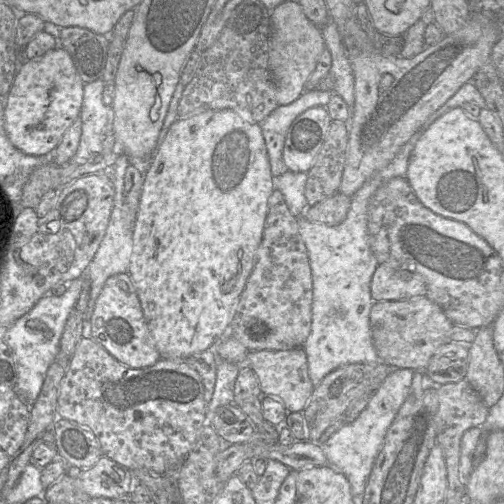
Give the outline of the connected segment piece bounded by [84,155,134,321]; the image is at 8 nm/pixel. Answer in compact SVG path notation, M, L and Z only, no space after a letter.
M121 155L117 158L112 166L107 167L102 171L106 172L106 175L112 181L114 188L114 201L105 235L92 261L85 269L85 273L88 273L90 278L90 295L86 313L84 315L84 320L91 320L95 309L96 300L106 280L112 275L128 273L129 271L130 258L133 248L134 230L133 215L130 214L130 210L124 203L124 175L129 165L130 163L128 157L126 155Z

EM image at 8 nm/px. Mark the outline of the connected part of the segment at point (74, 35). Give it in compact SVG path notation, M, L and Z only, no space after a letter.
M71 26L61 29L60 43L71 56L83 83L101 79L107 60L109 35Z

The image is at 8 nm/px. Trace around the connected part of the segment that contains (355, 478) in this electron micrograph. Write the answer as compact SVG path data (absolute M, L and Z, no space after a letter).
M392 369L379 388L370 396L366 407L359 416L353 422L342 426L320 446L329 465L338 468L347 478L353 497L364 494L387 430L410 394L414 372L411 369Z

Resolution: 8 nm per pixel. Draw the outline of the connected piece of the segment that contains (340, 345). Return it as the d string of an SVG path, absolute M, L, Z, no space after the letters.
M469 81L426 120L385 168L373 174L351 197L349 211L341 224L328 226L311 222L303 216L297 217L299 232L308 253L312 273L312 324L304 350L308 374L314 387L327 374L341 366L380 362L372 343L370 329L370 311L374 303L370 285L378 266L368 240L367 211L370 198L388 180L396 177L406 178L411 153L424 131L446 112L461 107L467 102L476 104L480 109L486 107L482 95Z

